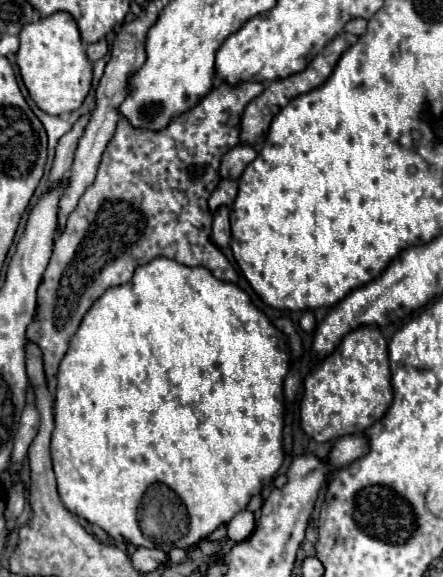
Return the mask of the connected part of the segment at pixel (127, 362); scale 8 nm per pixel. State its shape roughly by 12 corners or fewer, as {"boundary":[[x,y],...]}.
{"boundary":[[169,258],[59,364],[69,512],[187,548],[283,464],[281,330]]}

